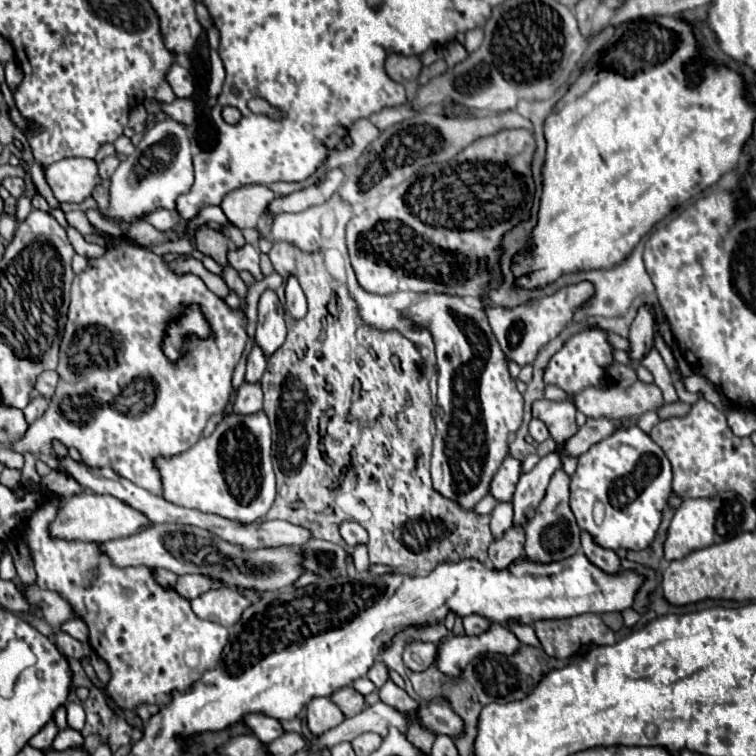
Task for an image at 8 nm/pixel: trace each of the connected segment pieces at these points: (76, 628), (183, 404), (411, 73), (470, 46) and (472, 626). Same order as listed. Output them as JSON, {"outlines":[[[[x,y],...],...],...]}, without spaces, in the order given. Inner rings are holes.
{"outlines":[[[[78,617],[70,619],[61,626],[61,630],[68,633],[80,642],[86,643],[89,640],[87,625]]],[[[116,239],[114,247],[110,247],[104,257],[90,259],[88,267],[74,277],[70,297],[72,301],[68,309],[68,321],[60,345],[60,363],[56,369],[60,383],[54,397],[50,399],[46,413],[28,427],[22,439],[12,443],[12,449],[22,455],[32,453],[34,457],[40,457],[42,453],[50,455],[54,451],[52,441],[60,441],[68,449],[78,449],[86,465],[96,469],[110,467],[120,477],[160,497],[162,477],[158,477],[158,469],[154,469],[154,457],[174,457],[190,449],[190,445],[200,439],[208,419],[214,413],[222,413],[226,409],[232,393],[232,373],[248,341],[246,315],[242,313],[242,309],[230,311],[228,305],[218,295],[214,295],[200,277],[190,273],[176,275],[168,271],[162,257],[128,239]],[[186,303],[198,303],[202,307],[212,327],[212,337],[190,339],[186,345],[186,355],[178,363],[170,363],[162,353],[160,339],[170,317],[178,315],[180,307]],[[82,331],[90,339],[112,337],[108,339],[108,343],[114,349],[114,361],[108,359],[106,365],[102,365],[94,357],[88,359],[86,349],[80,347],[80,341],[86,339],[82,337]]],[[[392,53],[386,59],[386,73],[398,83],[402,83],[402,79],[416,81],[420,71],[422,71],[420,57],[406,57],[406,55],[400,55],[400,53]]],[[[482,27],[470,29],[470,31],[466,33],[466,43],[464,43],[464,45],[466,45],[466,49],[468,49],[468,53],[476,51],[476,49],[480,47],[482,39],[484,39],[484,29],[482,29]]],[[[466,615],[464,617],[464,627],[466,627],[468,635],[482,635],[486,629],[490,629],[490,621],[486,621],[486,617]]]]}

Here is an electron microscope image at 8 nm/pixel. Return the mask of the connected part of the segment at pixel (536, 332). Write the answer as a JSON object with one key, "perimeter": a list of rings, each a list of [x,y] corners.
{"perimeter":[[[578,283],[572,287],[560,289],[552,297],[542,297],[536,303],[528,303],[516,309],[486,309],[490,327],[508,359],[508,363],[532,363],[534,357],[538,355],[538,349],[552,341],[570,321],[576,311],[576,307],[592,295],[592,285],[590,283]]]}

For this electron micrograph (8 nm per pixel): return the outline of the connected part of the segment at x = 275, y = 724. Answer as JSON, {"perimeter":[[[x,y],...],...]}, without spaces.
{"perimeter":[[[250,713],[244,717],[244,723],[254,731],[254,735],[262,741],[262,743],[270,743],[274,739],[278,739],[284,733],[284,727],[278,719],[266,717],[266,715],[258,715],[258,713]]]}

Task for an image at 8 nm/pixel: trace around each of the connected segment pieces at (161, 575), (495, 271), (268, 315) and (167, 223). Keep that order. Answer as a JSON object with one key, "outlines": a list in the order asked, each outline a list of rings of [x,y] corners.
{"outlines":[[[[156,569],[156,571],[154,571],[154,579],[156,579],[162,587],[174,587],[178,575],[176,575],[176,573],[170,573],[170,571],[166,571],[166,569]]],[[[504,129],[490,137],[480,137],[458,153],[450,163],[428,165],[414,177],[394,187],[380,203],[356,215],[346,229],[348,253],[358,277],[358,283],[370,293],[448,293],[480,297],[488,285],[500,283],[500,239],[518,221],[528,217],[526,195],[534,191],[530,161],[534,153],[534,137],[528,129]]],[[[266,291],[260,297],[254,341],[262,349],[262,353],[266,353],[266,359],[270,359],[286,341],[284,307],[274,291]]],[[[158,209],[152,215],[146,217],[158,231],[170,231],[174,229],[178,223],[182,223],[182,217],[178,217],[178,211],[166,211],[166,209]]]]}

